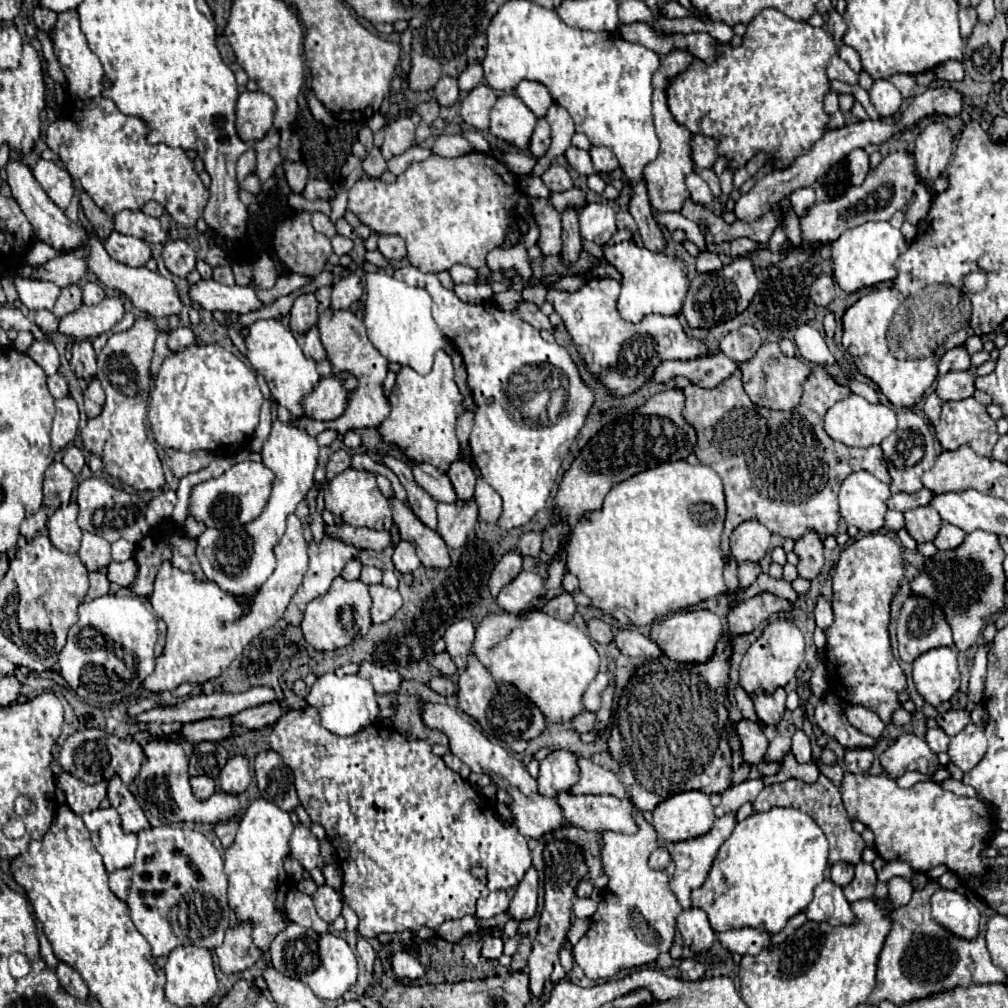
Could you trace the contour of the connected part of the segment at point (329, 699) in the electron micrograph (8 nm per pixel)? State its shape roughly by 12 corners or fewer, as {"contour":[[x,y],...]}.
{"contour":[[358,675],[318,677],[306,695],[340,737],[378,721],[374,689]]}

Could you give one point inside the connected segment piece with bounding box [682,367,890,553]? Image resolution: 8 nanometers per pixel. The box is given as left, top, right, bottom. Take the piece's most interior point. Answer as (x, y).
(789, 483)

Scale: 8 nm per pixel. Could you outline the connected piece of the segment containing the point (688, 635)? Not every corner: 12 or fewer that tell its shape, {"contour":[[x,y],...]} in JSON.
{"contour":[[708,609],[652,625],[668,659],[706,663],[724,631]]}

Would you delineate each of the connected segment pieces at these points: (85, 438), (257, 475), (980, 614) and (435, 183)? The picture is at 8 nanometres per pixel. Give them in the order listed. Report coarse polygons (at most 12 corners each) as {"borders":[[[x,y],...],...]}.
{"borders":[[[136,319],[98,355],[102,413],[80,431],[106,473],[166,485],[146,437],[156,325]],[[236,463],[192,487],[188,515],[212,529],[266,507],[274,473]],[[976,529],[936,551],[910,595],[944,609],[962,653],[1004,607],[1004,549]],[[488,153],[360,179],[348,211],[410,265],[482,269],[528,195]]]}

